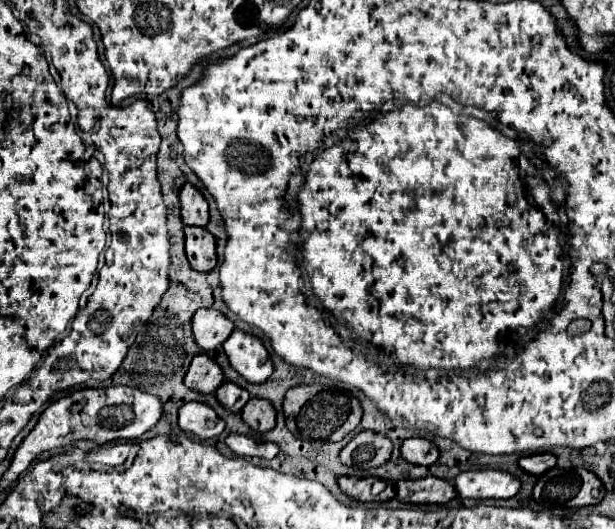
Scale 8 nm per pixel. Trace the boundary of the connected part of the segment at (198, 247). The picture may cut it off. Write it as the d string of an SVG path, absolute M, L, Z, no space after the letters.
M185 227L185 255L199 273L209 273L215 263L215 237L205 227Z

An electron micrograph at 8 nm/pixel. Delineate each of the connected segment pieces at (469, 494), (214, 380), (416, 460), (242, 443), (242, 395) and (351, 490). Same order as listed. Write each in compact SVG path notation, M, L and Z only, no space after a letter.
M483 469L459 473L453 481L459 499L509 499L519 491L519 481L509 473Z
M199 353L193 357L189 371L185 375L185 387L197 391L197 393L213 393L223 383L223 371L219 365L205 353Z
M405 439L401 457L413 465L433 465L439 457L439 449L427 439Z
M229 435L225 439L227 447L239 455L239 457L263 457L273 459L279 453L279 447L275 443L259 443L247 435Z
M223 383L223 385L215 391L215 397L217 397L217 401L219 401L227 411L239 413L239 411L245 407L245 403L249 401L251 395L249 395L245 389L233 385L233 383Z
M339 477L337 485L339 489L357 499L357 501L387 501L395 497L395 489L393 483L387 483L385 489L381 493L373 493L373 477L365 477L365 479L355 479L355 477Z

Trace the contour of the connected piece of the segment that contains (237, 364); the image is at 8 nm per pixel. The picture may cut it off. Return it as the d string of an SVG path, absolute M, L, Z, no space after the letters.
M235 329L223 343L223 351L229 359L229 365L247 381L265 383L273 373L273 363L265 345L253 335Z

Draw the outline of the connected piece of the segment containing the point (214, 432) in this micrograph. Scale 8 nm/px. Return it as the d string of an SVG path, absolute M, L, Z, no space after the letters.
M189 403L179 409L179 427L205 441L217 437L225 429L225 423L215 415L209 405Z

